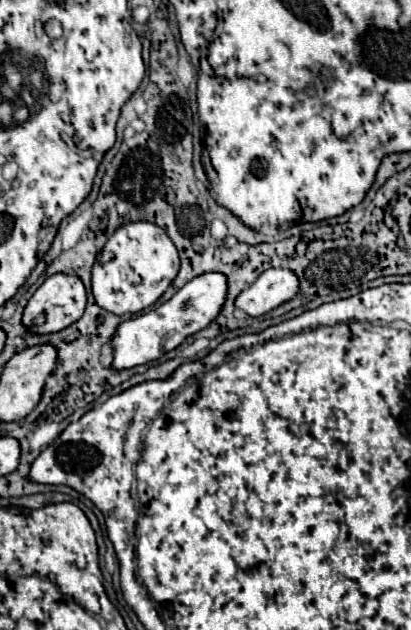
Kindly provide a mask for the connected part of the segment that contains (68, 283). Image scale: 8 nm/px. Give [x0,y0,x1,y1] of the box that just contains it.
[23,274,87,334]

